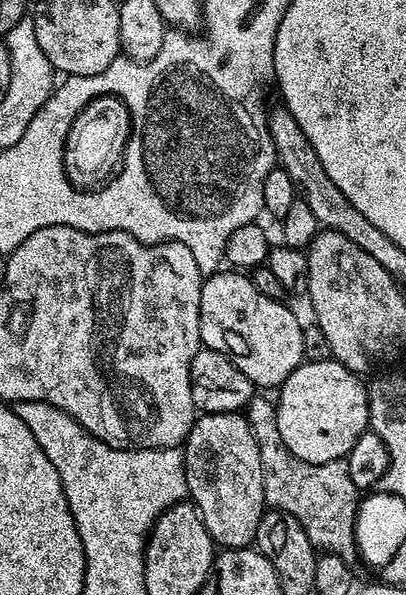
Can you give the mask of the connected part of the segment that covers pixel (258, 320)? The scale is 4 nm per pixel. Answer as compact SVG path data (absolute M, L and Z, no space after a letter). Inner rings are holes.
M218 272L216 274L208 275L201 284L201 303L199 304L199 324L201 325L201 344L204 349L214 350L223 356L227 356L235 364L235 368L239 368L243 372L243 376L247 376L247 380L251 380L254 387L261 388L261 386L273 386L273 388L280 387L281 383L287 380L287 376L291 376L291 372L295 372L295 368L300 366L305 353L303 352L303 332L301 327L303 325L302 319L299 320L291 311L285 307L284 301L276 302L271 300L271 296L263 296L263 292L259 292L259 288L255 288L252 277L243 275L241 272L229 272L233 274L224 274Z

